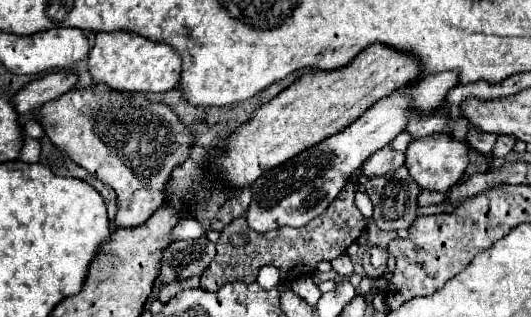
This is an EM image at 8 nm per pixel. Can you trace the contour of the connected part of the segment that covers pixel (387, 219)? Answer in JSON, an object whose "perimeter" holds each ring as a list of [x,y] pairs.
{"perimeter":[[[402,165],[398,171],[374,179],[360,175],[360,185],[364,185],[372,205],[374,223],[382,231],[408,229],[418,217],[418,195],[422,189],[414,183],[408,169]]]}

